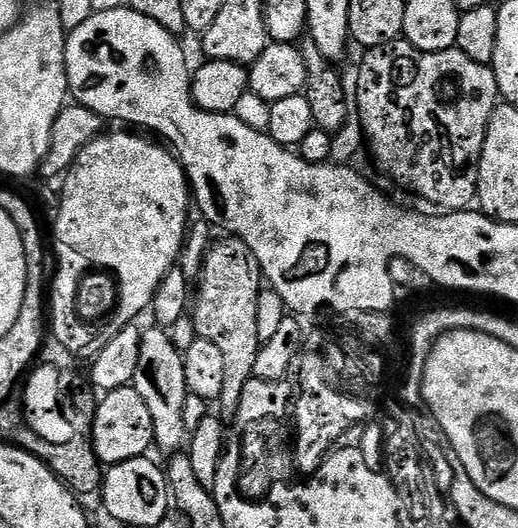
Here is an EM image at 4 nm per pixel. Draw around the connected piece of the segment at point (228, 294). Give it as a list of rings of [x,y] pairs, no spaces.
[[[223,237],[223,240],[212,242],[207,248],[207,256],[203,258],[203,268],[199,270],[197,286],[193,291],[193,318],[196,336],[205,341],[213,341],[221,352],[221,362],[225,365],[225,381],[221,381],[221,397],[217,407],[224,416],[238,416],[241,405],[241,393],[245,393],[245,385],[253,378],[253,365],[257,362],[257,353],[261,346],[259,335],[259,290],[265,287],[263,268],[259,266],[257,257],[253,257],[253,249],[245,245],[238,237]]]

